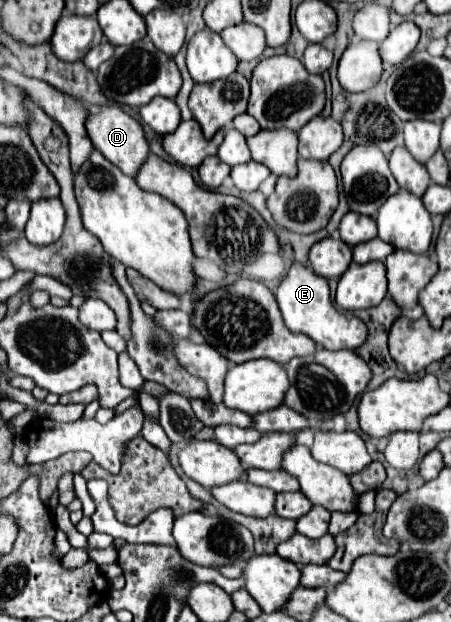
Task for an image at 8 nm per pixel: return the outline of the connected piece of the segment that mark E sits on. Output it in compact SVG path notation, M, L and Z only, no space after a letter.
M293 264L289 274L281 280L275 292L277 304L283 312L283 320L291 332L313 338L327 350L355 350L367 340L367 326L361 318L337 312L329 298L329 284L323 276L317 276L303 264Z

